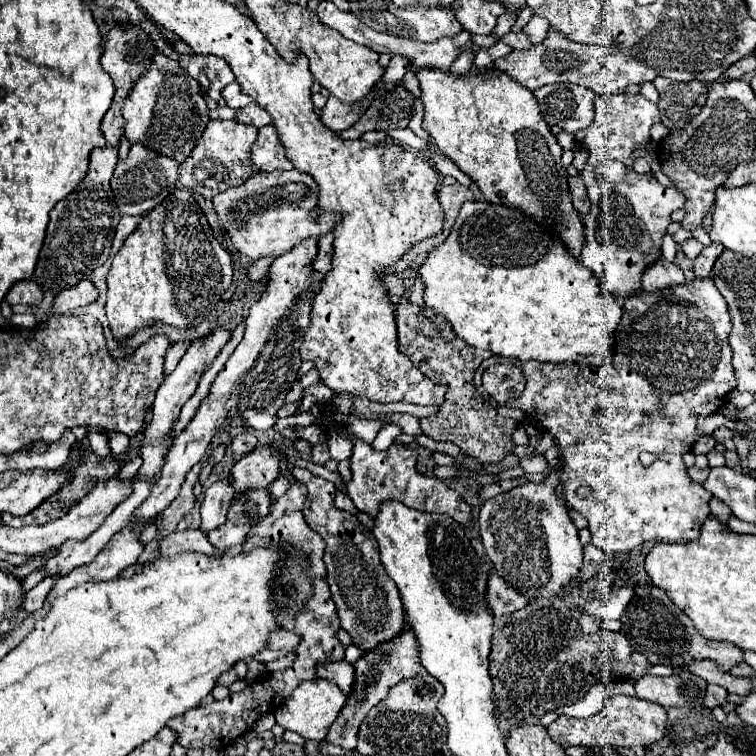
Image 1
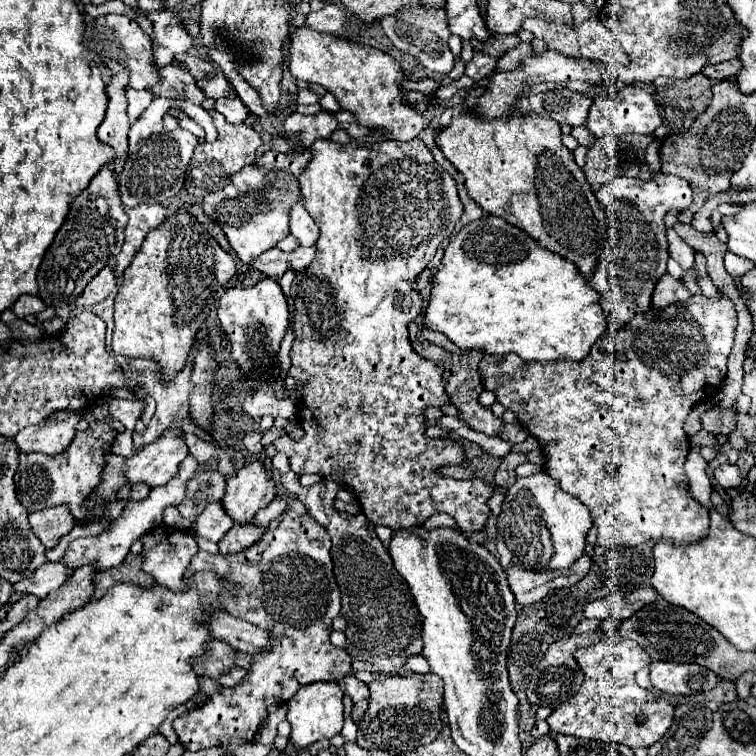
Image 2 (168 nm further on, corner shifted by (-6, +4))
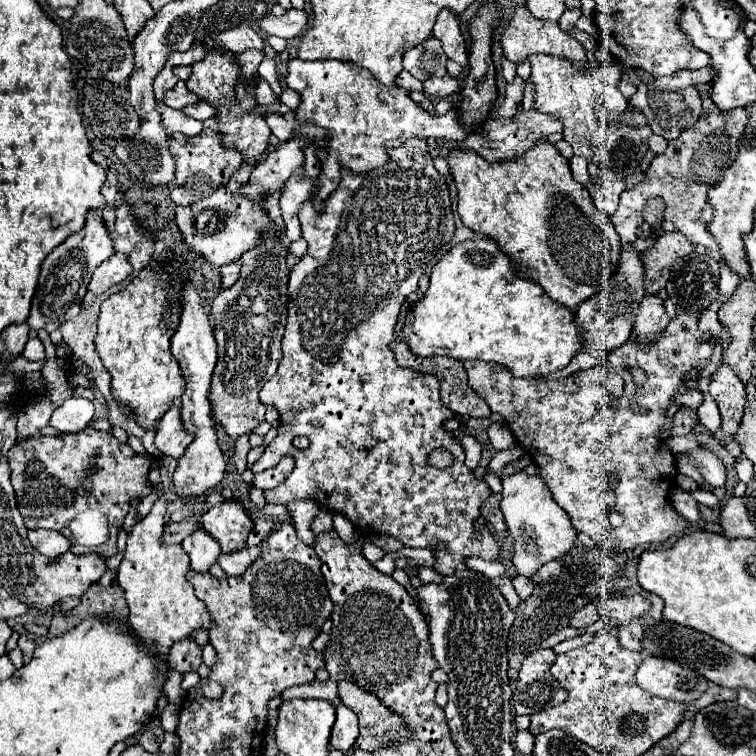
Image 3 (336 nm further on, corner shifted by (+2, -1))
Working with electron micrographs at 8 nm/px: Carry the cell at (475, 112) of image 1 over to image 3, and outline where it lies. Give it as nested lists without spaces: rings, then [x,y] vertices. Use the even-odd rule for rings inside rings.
[[[536,140],[532,150],[526,150],[512,162],[484,162],[480,154],[468,150],[450,150],[446,162],[458,190],[458,212],[464,226],[494,238],[514,262],[520,262],[530,278],[536,278],[552,300],[576,310],[576,306],[600,290],[616,270],[620,238],[614,224],[598,210],[588,190],[572,178],[568,160],[562,158],[548,140]]]

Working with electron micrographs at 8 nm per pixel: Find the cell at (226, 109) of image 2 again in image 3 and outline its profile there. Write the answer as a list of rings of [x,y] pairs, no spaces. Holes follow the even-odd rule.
[[[198,102],[198,104],[190,104],[184,108],[184,112],[196,120],[208,120],[208,118],[214,118],[216,116],[216,110],[212,106],[208,106],[206,102]]]

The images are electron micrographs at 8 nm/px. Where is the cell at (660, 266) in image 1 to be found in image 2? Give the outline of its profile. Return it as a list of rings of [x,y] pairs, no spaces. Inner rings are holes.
[[[668,273],[658,281],[656,289],[654,289],[654,295],[652,295],[652,307],[654,309],[662,309],[662,307],[668,307],[672,303],[678,303],[678,301],[686,301],[690,297],[686,285],[682,285],[678,279],[670,277]]]

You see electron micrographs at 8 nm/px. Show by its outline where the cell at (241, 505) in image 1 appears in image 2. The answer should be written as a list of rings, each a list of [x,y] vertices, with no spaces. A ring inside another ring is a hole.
[[[234,525],[230,533],[218,543],[222,555],[234,555],[248,549],[252,543],[258,543],[264,535],[262,527],[256,525]]]

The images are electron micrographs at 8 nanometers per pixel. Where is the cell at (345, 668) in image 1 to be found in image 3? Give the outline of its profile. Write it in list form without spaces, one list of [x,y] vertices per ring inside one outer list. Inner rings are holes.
[[[342,702],[336,706],[336,722],[330,736],[330,746],[348,752],[354,740],[358,738],[358,718],[354,710],[348,710]]]

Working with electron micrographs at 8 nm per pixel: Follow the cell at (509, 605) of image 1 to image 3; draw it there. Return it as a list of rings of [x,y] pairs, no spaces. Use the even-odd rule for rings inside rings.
[[[512,576],[512,582],[514,582],[514,588],[516,588],[516,594],[520,596],[520,600],[528,600],[530,596],[532,596],[532,592],[534,592],[534,588],[538,586],[538,584],[534,584],[530,578],[526,578],[526,576]]]

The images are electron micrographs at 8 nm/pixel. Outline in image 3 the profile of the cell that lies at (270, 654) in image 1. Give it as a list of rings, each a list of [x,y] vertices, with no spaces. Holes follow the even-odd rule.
[[[160,496],[156,500],[156,504],[152,506],[150,514],[140,520],[128,534],[128,544],[126,544],[126,554],[118,566],[118,584],[122,586],[122,590],[126,592],[126,602],[130,608],[130,616],[128,622],[134,626],[136,634],[142,636],[144,640],[152,640],[158,646],[166,646],[170,648],[172,644],[190,638],[196,630],[210,630],[214,626],[212,616],[208,614],[208,608],[204,606],[204,602],[200,602],[200,598],[196,598],[192,584],[188,584],[186,580],[186,570],[190,568],[188,562],[188,554],[184,552],[184,548],[178,546],[166,546],[162,542],[164,536],[164,512],[166,512],[166,498]]]

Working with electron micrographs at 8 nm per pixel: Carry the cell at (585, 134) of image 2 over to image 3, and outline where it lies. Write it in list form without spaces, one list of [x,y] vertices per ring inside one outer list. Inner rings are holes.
[[[532,54],[532,80],[536,84],[536,104],[540,112],[556,114],[564,120],[564,140],[572,146],[574,154],[592,158],[592,132],[596,130],[596,102],[592,88],[596,88],[596,66],[576,70],[568,58],[552,58],[550,54]]]

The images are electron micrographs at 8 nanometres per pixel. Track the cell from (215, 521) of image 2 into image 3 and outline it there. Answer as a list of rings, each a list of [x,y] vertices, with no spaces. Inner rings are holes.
[[[196,528],[190,536],[186,536],[182,548],[190,556],[190,566],[198,572],[206,572],[220,554],[220,544],[202,528]]]

